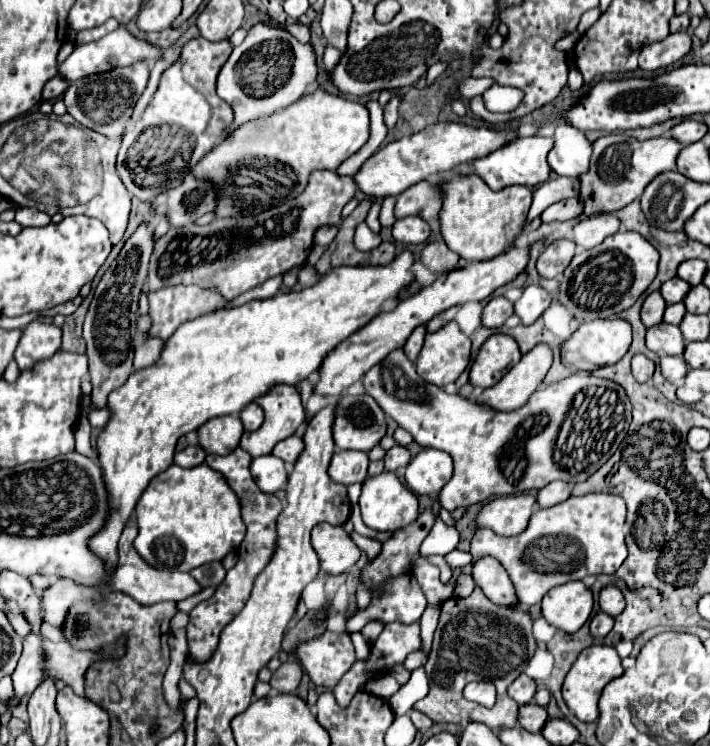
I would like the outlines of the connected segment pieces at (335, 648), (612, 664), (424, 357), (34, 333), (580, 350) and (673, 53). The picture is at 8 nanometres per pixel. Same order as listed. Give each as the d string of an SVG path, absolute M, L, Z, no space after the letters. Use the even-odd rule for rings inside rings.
M326 630L322 636L296 646L294 656L318 686L334 688L356 660L350 634Z
M594 644L590 648L586 648L584 652L580 652L576 664L570 668L564 686L562 686L562 696L566 706L578 716L578 720L582 722L594 722L598 718L598 698L602 688L616 676L620 676L620 672L624 672L622 664L620 664L620 656L616 654L616 650L612 646L604 646L604 644Z
M452 320L438 332L426 334L422 352L416 360L420 378L430 384L446 386L454 382L470 362L470 338Z
M30 322L24 328L22 340L16 348L16 362L20 370L34 368L40 360L48 360L54 356L60 348L60 336L62 330L56 328L54 324L42 324L42 322Z
M610 318L610 320L588 320L578 326L578 330L560 344L560 358L564 366L570 366L574 370L586 370L594 372L596 368L616 364L630 348L632 342L632 330L626 320Z
M686 32L670 34L668 38L654 44L646 44L640 50L640 68L644 72L656 72L686 56L690 48L692 48L692 40Z

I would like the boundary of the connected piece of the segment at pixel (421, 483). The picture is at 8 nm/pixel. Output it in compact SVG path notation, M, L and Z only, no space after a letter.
M422 450L406 466L404 480L416 494L438 494L452 478L452 458L442 450Z

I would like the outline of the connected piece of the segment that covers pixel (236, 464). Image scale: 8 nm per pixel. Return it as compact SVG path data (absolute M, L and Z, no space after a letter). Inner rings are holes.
M236 448L228 456L208 454L206 464L210 468L222 472L226 476L230 488L236 492L240 506L242 506L242 520L248 528L248 534L238 548L238 564L232 570L228 570L224 582L216 588L216 592L208 600L200 602L190 612L190 622L186 626L186 632L188 632L188 646L190 646L188 654L192 656L192 660L208 660L208 656L212 656L212 652L216 652L218 636L224 630L224 624L228 624L228 620L232 620L232 616L236 616L236 612L240 612L240 608L244 608L244 600L248 600L256 576L268 566L268 560L272 558L272 552L276 550L276 518L282 512L280 500L274 494L260 492L260 488L252 480L252 474L250 474L252 456L248 456L248 452L244 452L242 448Z

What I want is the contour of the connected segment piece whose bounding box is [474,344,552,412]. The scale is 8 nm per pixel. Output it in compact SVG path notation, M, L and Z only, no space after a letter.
M538 344L522 360L504 374L504 378L484 390L474 402L486 404L492 410L516 410L528 402L532 392L536 392L538 384L544 380L548 368L552 364L552 350L546 344Z

